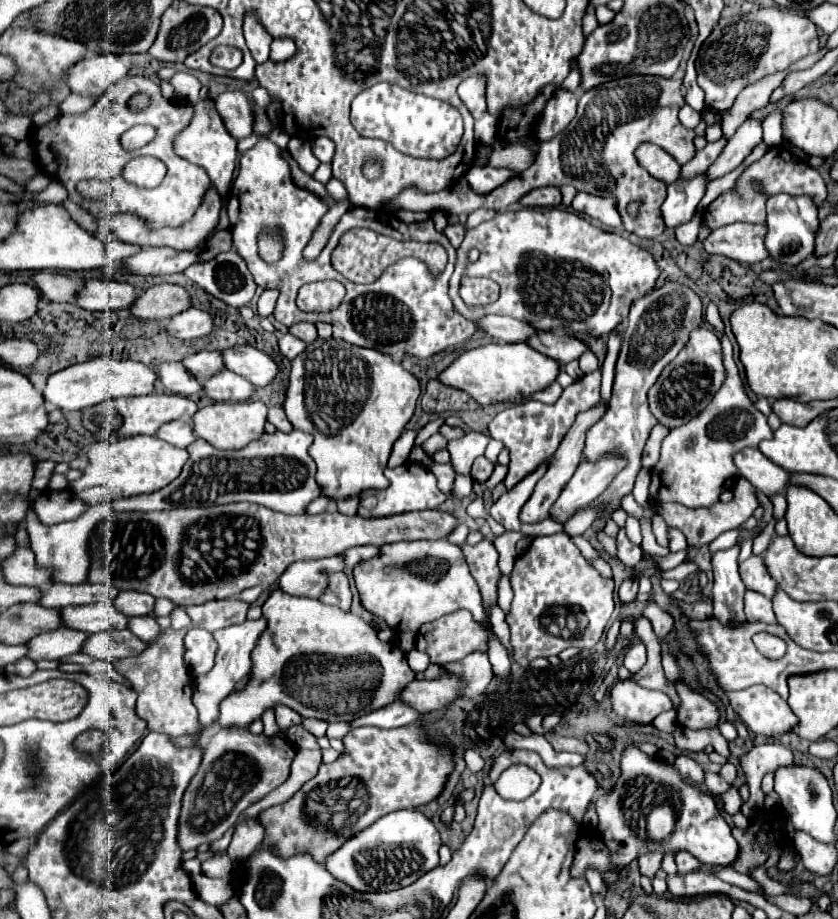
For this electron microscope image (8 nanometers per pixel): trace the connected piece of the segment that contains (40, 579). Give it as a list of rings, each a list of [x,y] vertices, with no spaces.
[[[16,547],[10,559],[2,561],[6,581],[14,585],[30,585],[30,587],[44,587],[50,583],[52,575],[48,569],[38,569],[34,561],[34,553],[28,547]]]

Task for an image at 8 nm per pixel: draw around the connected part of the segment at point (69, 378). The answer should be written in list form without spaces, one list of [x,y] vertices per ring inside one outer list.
[[[94,357],[86,363],[66,367],[52,373],[44,387],[44,399],[62,411],[80,411],[102,403],[106,399],[128,397],[128,395],[150,395],[156,391],[158,373],[138,361],[116,361],[112,357]]]

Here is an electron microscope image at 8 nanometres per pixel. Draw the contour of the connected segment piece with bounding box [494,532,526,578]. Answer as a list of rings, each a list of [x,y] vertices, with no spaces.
[[[506,532],[498,536],[494,541],[494,546],[499,553],[498,566],[500,571],[509,578],[513,570],[514,562],[518,556],[516,554],[515,544],[525,537],[526,535],[520,532]]]

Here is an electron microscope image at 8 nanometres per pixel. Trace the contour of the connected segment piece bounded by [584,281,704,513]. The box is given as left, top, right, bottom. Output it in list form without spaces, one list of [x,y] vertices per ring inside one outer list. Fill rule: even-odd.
[[[668,281],[658,289],[652,289],[646,297],[636,299],[630,307],[628,327],[622,335],[622,349],[616,363],[616,379],[612,389],[612,399],[606,415],[588,431],[584,459],[594,461],[598,455],[606,451],[618,451],[628,457],[628,467],[618,473],[612,481],[608,491],[594,503],[610,501],[610,513],[620,505],[620,499],[632,491],[634,479],[640,471],[640,457],[644,443],[658,423],[656,417],[648,409],[646,393],[656,383],[662,369],[684,349],[690,331],[700,327],[702,315],[702,301],[696,293],[690,293],[688,287],[680,285],[678,281]]]

